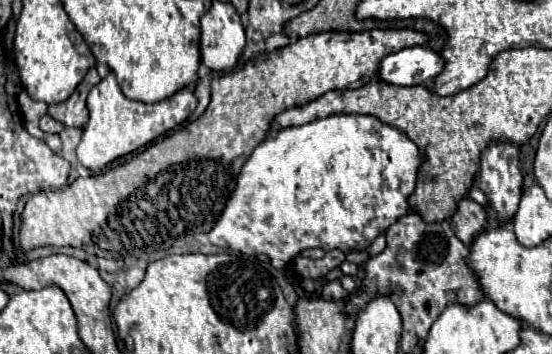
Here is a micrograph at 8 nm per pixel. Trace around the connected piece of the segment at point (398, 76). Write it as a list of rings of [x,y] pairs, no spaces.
[[[415,46],[385,56],[379,66],[379,76],[393,86],[419,86],[431,82],[441,70],[443,60],[437,52]]]

